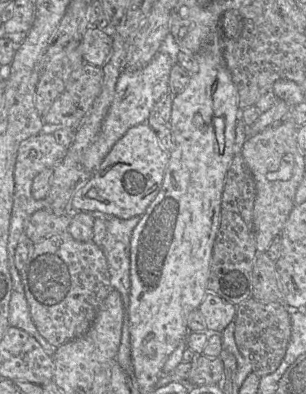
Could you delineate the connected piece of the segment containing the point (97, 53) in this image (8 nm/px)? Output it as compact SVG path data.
M88 28L79 42L79 51L86 63L102 67L112 51L112 36L97 28Z

